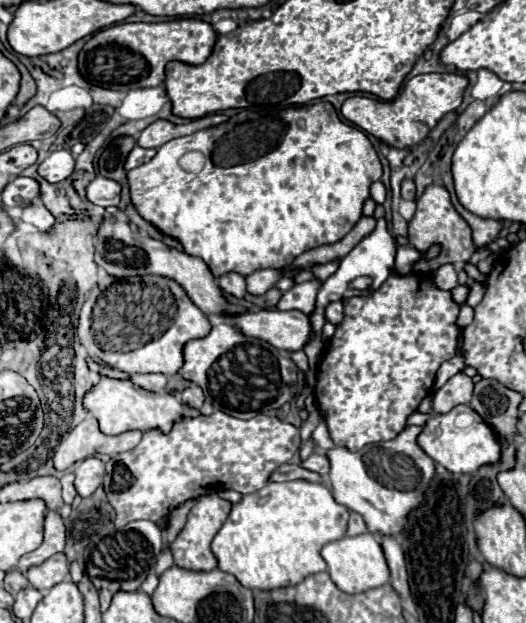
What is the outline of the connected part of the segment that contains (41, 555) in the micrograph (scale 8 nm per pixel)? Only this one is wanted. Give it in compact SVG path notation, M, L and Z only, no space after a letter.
M49 510L47 516L45 516L45 538L43 538L43 544L37 550L25 554L17 562L17 570L19 572L27 572L27 568L45 562L47 558L51 558L57 552L63 552L63 548L65 548L65 526L63 526L63 520L61 520L61 516L57 512Z

